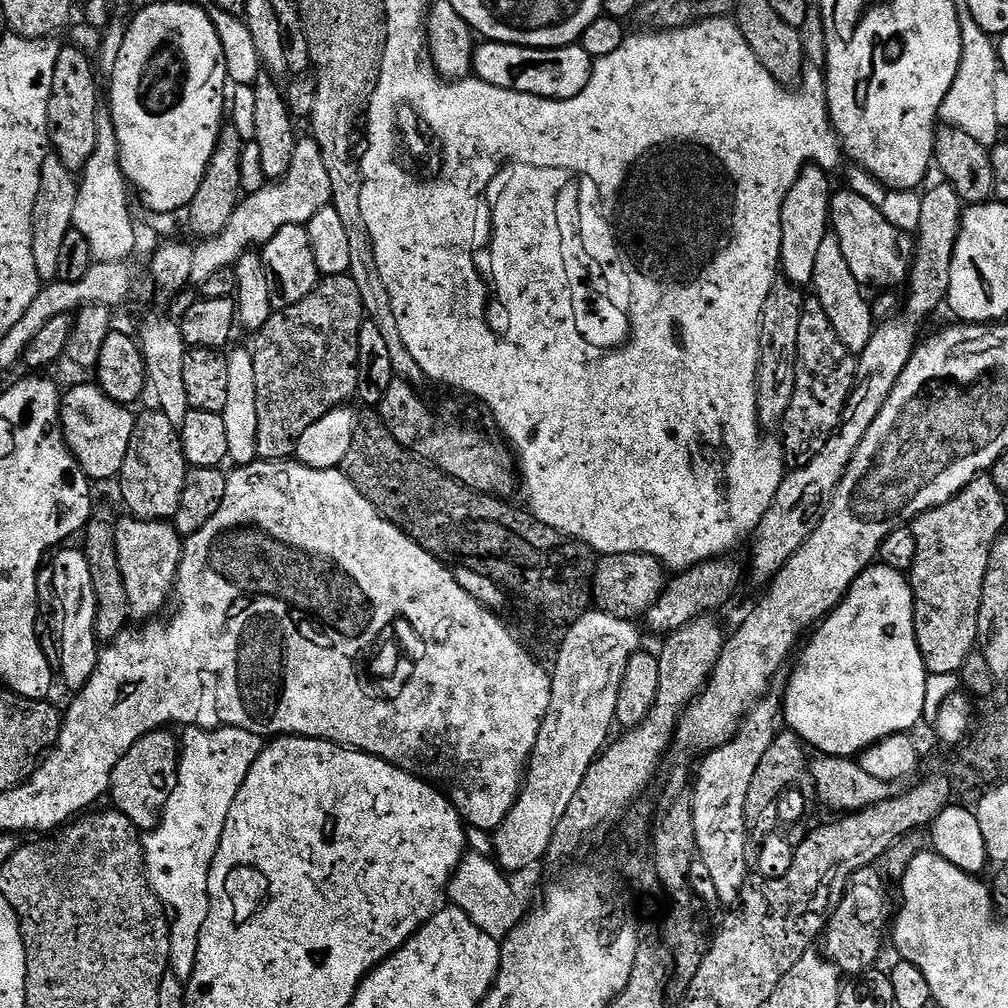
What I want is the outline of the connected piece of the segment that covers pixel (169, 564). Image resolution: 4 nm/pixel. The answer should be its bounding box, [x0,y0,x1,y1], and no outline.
[116,519,182,622]

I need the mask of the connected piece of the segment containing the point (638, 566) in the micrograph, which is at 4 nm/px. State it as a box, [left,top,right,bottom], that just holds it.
[590,554,670,621]

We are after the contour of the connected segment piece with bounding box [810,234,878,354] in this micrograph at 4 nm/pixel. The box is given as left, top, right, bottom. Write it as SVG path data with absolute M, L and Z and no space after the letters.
M835 234L822 238L822 246L818 246L818 259L814 261L814 278L810 288L811 291L816 291L813 292L814 299L822 302L822 310L826 310L830 317L834 331L838 333L838 342L842 342L842 346L846 346L846 350L853 354L866 350L878 320L872 315L872 304L864 297L865 289L858 282L858 278L854 278L850 271Z

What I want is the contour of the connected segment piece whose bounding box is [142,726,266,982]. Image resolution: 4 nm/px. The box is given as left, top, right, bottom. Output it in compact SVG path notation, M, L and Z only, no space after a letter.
M188 726L183 732L184 740L182 736L174 794L170 794L170 802L166 802L164 812L160 815L160 825L151 829L143 837L142 843L148 882L152 885L152 891L156 893L160 903L165 909L172 911L168 966L173 977L176 975L180 982L187 982L194 974L194 966L198 958L198 938L202 934L202 926L206 926L206 918L210 910L208 879L214 854L218 850L218 842L222 838L222 830L230 814L230 806L234 806L234 798L238 798L238 790L242 790L242 782L246 782L246 774L250 774L250 766L260 757L260 752L266 744L258 734L250 734L241 728L221 726L209 730Z

